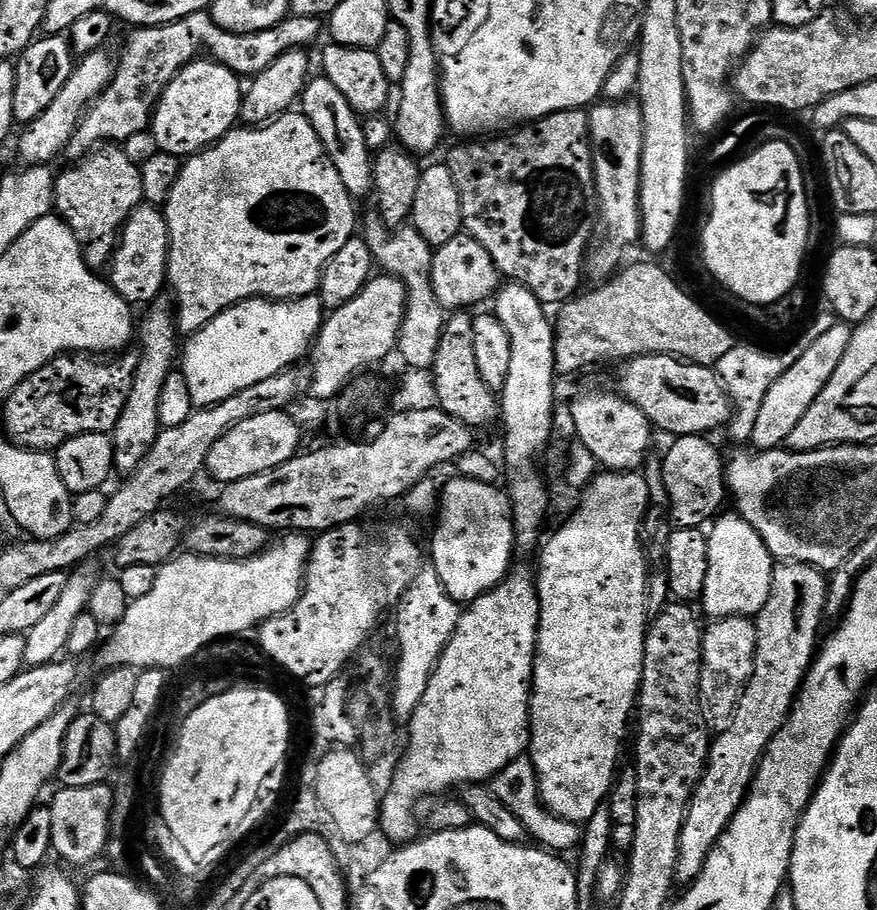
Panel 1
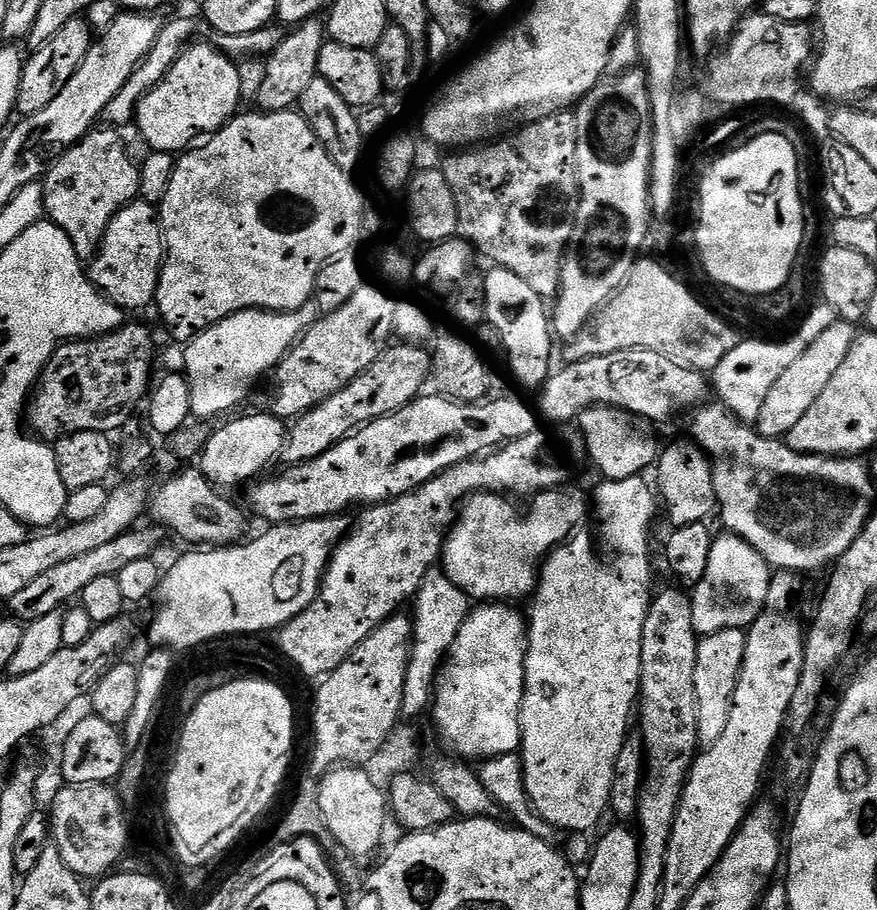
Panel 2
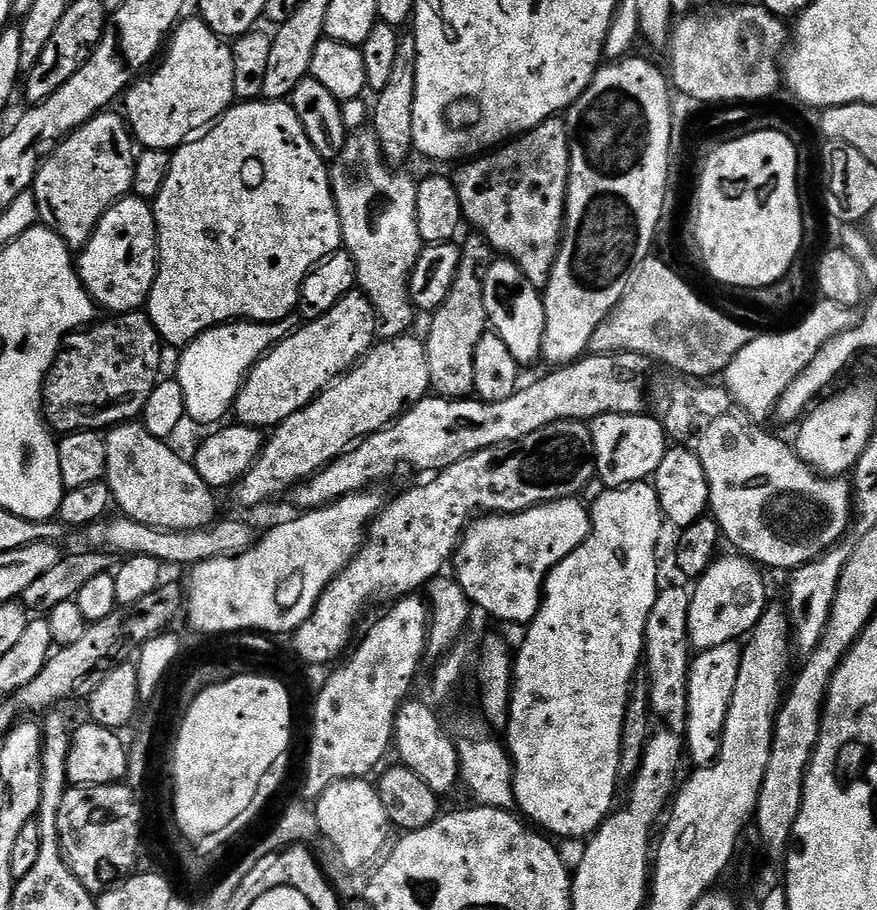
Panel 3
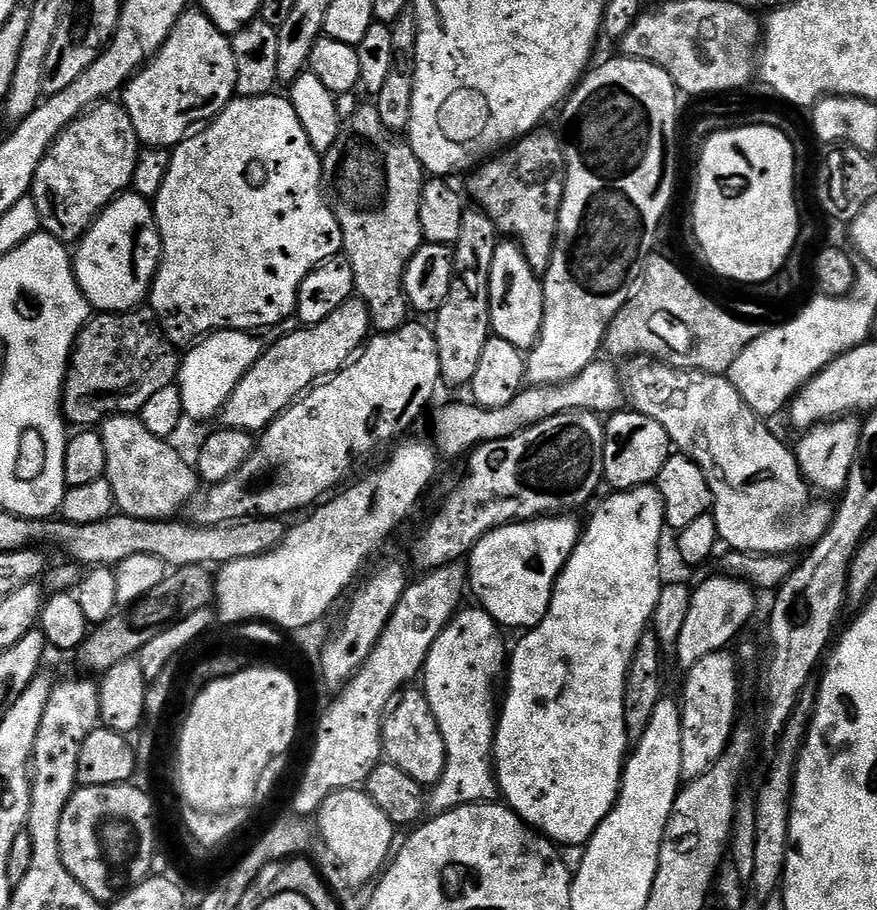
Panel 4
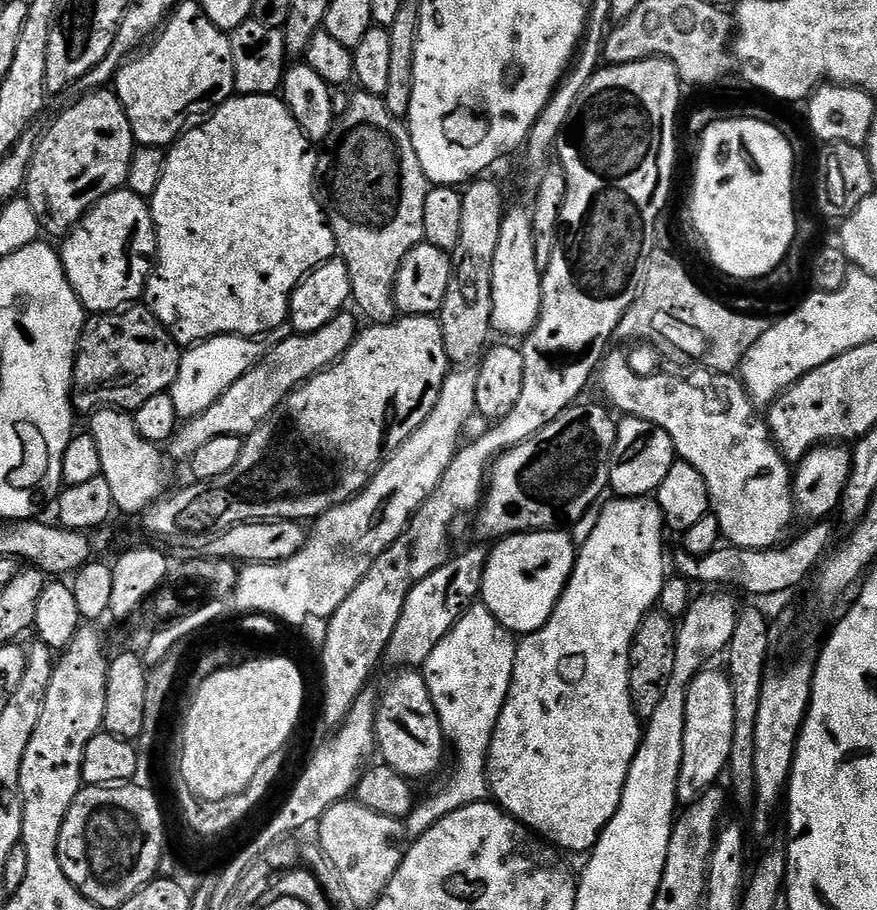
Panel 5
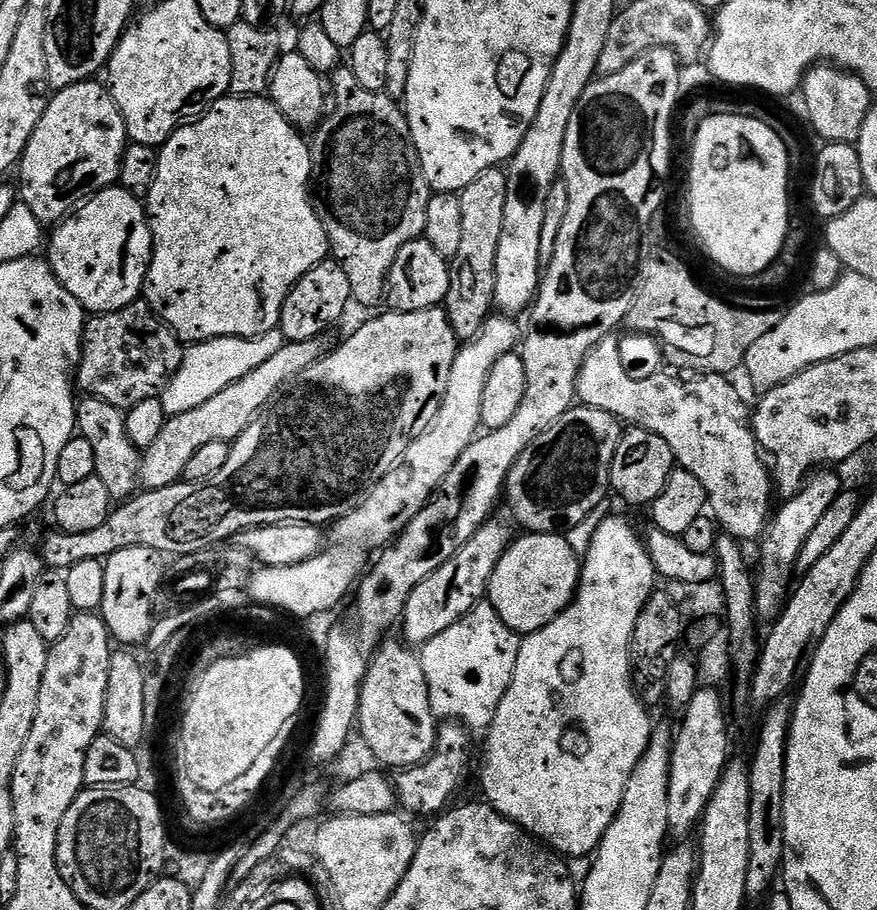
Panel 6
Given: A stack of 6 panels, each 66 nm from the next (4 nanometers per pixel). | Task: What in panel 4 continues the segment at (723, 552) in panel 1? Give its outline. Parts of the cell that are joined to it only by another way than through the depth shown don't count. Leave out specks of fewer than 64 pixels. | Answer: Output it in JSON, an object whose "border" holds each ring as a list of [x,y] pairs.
{"border":[[[715,575],[692,588],[690,611],[686,614],[674,653],[675,659],[680,659],[681,669],[692,668],[694,662],[702,662],[706,654],[725,651],[728,643],[751,622],[756,612],[757,593],[752,585],[745,580],[735,580],[733,576]]]}

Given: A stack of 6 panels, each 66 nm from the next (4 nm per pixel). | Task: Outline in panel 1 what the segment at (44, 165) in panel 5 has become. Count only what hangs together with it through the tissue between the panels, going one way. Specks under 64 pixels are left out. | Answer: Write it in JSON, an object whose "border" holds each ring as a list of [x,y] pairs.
{"border":[[[101,146],[55,177],[55,215],[68,223],[74,238],[78,238],[86,266],[97,274],[111,265],[125,222],[135,208],[145,203],[140,164],[120,148],[123,147]]]}

